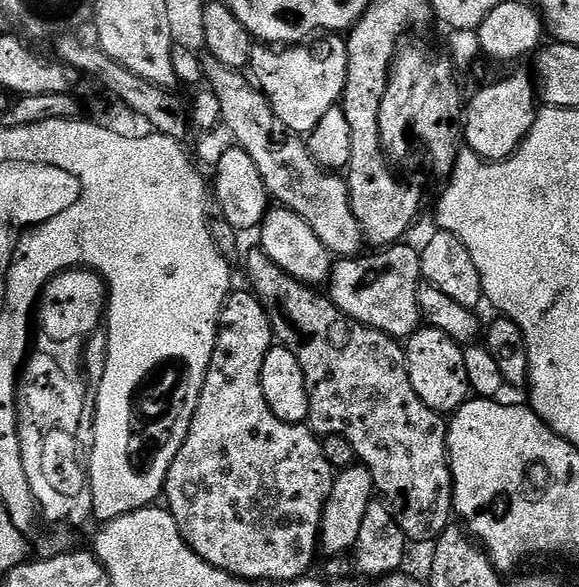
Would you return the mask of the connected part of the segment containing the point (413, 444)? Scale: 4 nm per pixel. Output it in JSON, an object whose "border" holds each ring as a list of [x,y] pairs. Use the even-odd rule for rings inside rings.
{"border":[[[259,247],[249,251],[244,269],[252,284],[249,285],[251,292],[270,310],[273,338],[285,345],[302,367],[310,399],[308,428],[321,438],[345,437],[350,447],[354,447],[359,464],[370,471],[375,492],[394,515],[398,527],[402,527],[405,538],[412,543],[435,542],[454,517],[452,472],[448,467],[448,421],[414,395],[405,346],[382,330],[369,329],[340,313],[329,296],[282,271],[282,267]]]}

